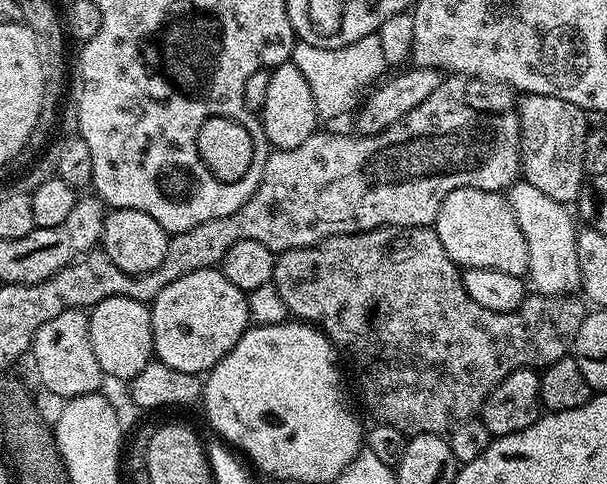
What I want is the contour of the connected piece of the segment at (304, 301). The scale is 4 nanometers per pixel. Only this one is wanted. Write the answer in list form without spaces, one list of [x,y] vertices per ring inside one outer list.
[[[386,225],[382,229],[334,235],[310,247],[298,247],[285,253],[277,253],[274,275],[270,284],[276,288],[278,295],[282,297],[285,310],[295,320],[317,326],[320,332],[325,333],[329,341],[336,346],[343,360],[344,357],[348,360],[348,365],[352,368],[353,375],[356,376],[356,389],[360,392],[360,401],[368,408],[369,415],[373,417],[371,420],[381,425],[398,427],[398,431],[402,431],[408,437],[417,437],[420,433],[444,435],[451,431],[459,421],[473,420],[479,414],[490,391],[494,391],[494,387],[498,387],[498,383],[502,383],[506,375],[519,369],[543,371],[547,365],[558,363],[558,359],[569,356],[574,339],[578,335],[578,327],[582,327],[582,319],[586,312],[585,302],[579,296],[547,297],[545,293],[537,292],[525,296],[524,302],[509,313],[486,311],[486,307],[474,303],[474,299],[466,295],[466,289],[460,282],[460,275],[461,270],[446,255],[442,247],[442,239],[438,239],[435,228],[423,225],[398,229],[394,225]]]

